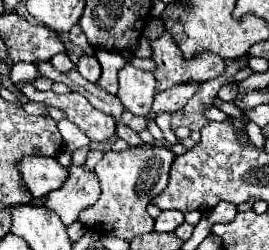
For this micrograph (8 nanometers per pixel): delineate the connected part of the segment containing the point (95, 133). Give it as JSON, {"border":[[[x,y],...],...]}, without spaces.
{"border":[[[31,83],[17,85],[31,101],[39,101],[57,107],[65,113],[65,119],[75,123],[91,141],[109,141],[115,135],[115,119],[97,111],[79,93],[57,95],[53,91],[37,91]]]}

